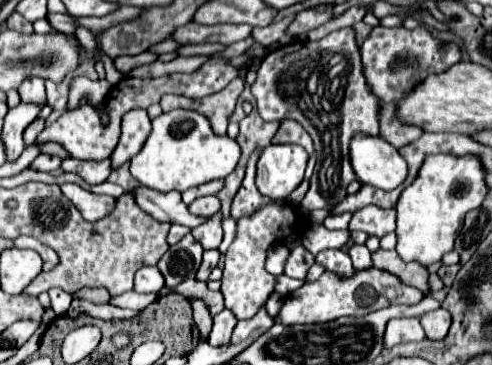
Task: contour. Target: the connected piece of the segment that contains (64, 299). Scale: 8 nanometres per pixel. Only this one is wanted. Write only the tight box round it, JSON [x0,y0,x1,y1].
[48,287,72,315]

